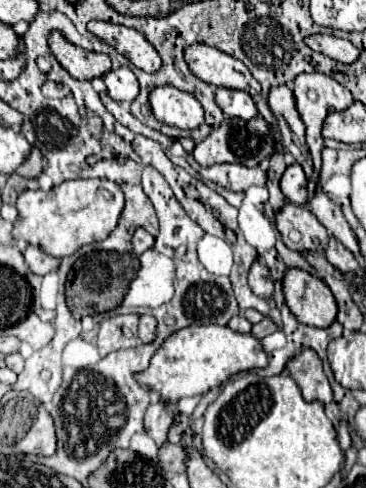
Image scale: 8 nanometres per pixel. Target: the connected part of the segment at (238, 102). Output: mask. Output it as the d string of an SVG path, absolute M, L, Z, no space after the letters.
M217 88L215 102L227 116L237 116L237 118L243 118L243 120L251 120L251 118L257 116L255 102L243 90Z

